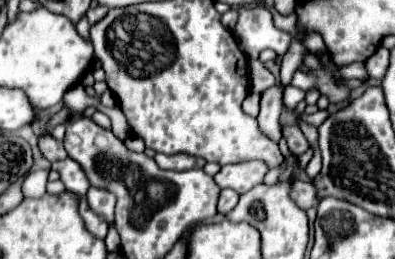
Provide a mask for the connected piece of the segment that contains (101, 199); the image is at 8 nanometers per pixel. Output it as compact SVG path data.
M90 187L88 193L86 193L86 199L88 199L90 209L92 209L96 215L104 217L106 223L112 227L112 225L114 225L114 203L116 203L114 195L106 193L104 189L94 189L94 187Z

